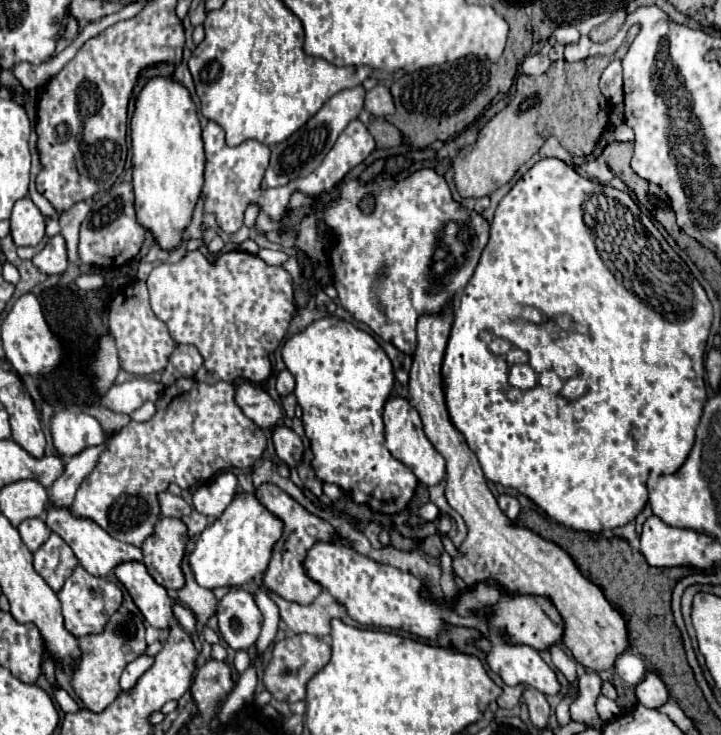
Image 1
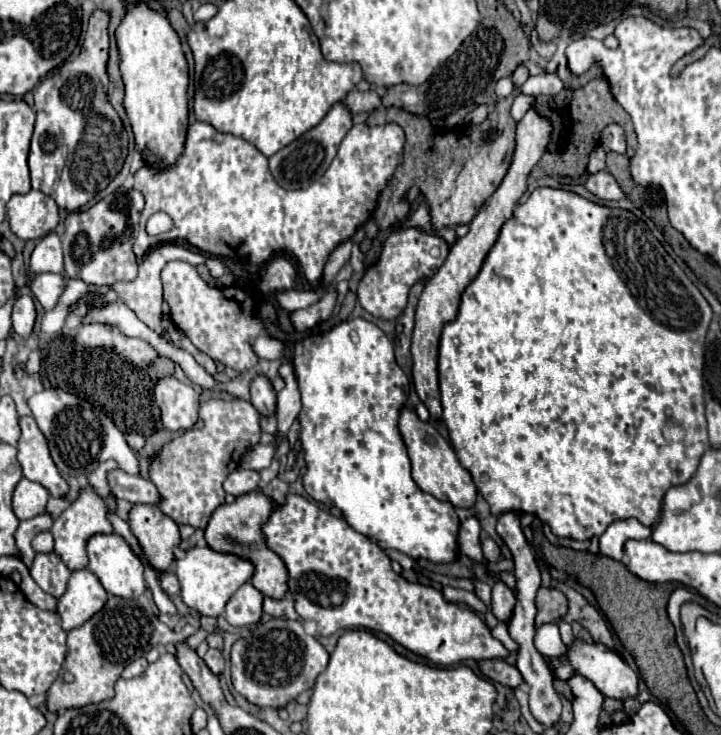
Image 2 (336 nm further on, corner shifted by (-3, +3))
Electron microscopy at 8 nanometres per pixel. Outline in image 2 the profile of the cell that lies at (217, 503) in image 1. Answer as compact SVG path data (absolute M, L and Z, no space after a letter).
M238 468L234 470L226 482L224 482L224 490L232 496L242 496L246 492L252 492L258 488L260 482L260 474L256 470L246 470L246 468Z

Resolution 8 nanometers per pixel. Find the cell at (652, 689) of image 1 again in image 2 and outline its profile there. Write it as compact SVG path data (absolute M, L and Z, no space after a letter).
M574 638L574 642L570 646L566 646L566 660L550 658L548 666L550 666L550 672L556 680L568 682L570 678L574 678L574 674L584 676L608 698L626 700L626 698L632 698L638 694L636 672L614 650L608 650L604 644L594 644L594 642L586 642L584 638Z

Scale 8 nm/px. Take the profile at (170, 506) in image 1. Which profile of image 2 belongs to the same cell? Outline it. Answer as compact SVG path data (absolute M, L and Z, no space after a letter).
M120 468L108 472L108 484L114 496L124 498L132 504L156 504L160 500L160 494L156 494L156 486L152 486L148 478L132 476Z

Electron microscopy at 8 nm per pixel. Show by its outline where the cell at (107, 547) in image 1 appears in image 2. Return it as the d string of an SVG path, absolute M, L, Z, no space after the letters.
M98 534L88 542L88 570L100 580L100 584L106 588L106 592L120 596L120 598L138 598L146 590L144 582L144 564L140 558L130 550L126 540L118 534Z

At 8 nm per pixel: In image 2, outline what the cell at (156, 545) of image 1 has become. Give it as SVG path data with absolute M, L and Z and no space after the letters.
M134 504L128 512L128 524L146 560L158 572L168 570L174 562L172 552L180 544L178 524L154 504Z

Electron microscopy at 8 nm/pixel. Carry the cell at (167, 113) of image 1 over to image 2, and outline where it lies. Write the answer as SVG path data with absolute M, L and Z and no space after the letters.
M144 2L128 4L116 28L120 52L120 74L126 88L124 108L134 130L136 146L156 156L160 166L172 166L184 150L184 130L188 128L188 64L180 38L166 16Z

